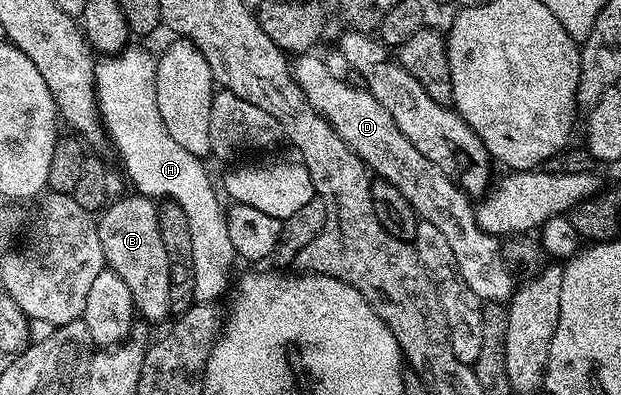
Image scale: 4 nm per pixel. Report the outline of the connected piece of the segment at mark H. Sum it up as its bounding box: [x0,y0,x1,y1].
[96,45,235,304]

